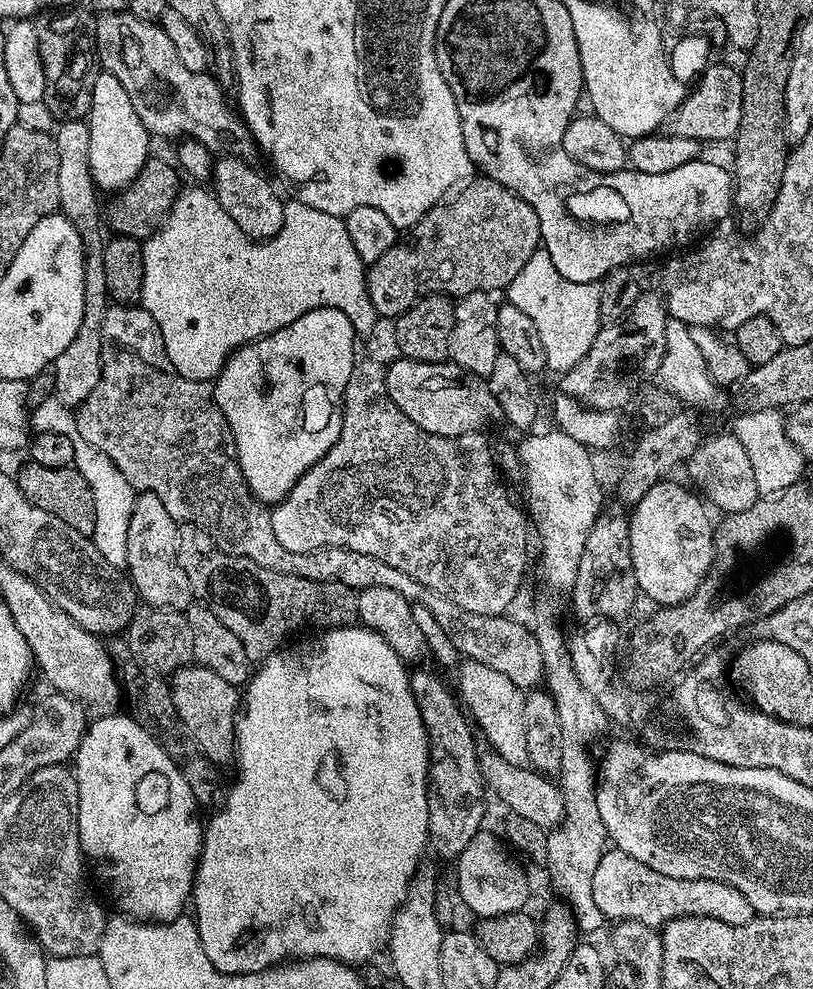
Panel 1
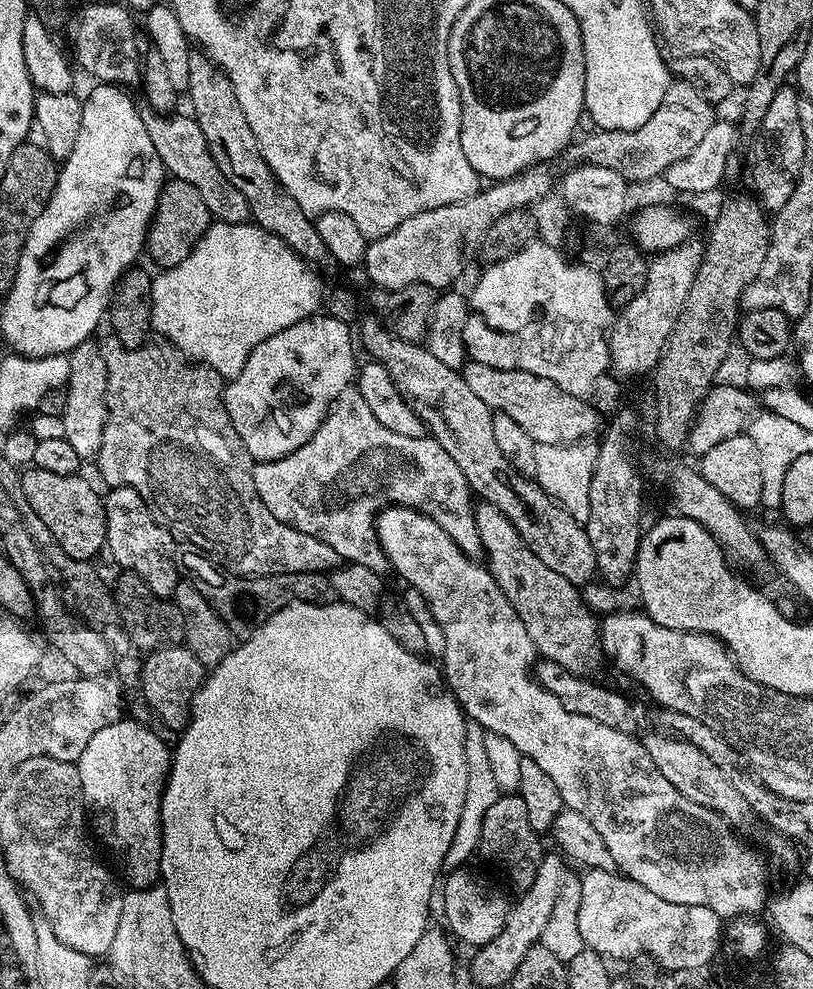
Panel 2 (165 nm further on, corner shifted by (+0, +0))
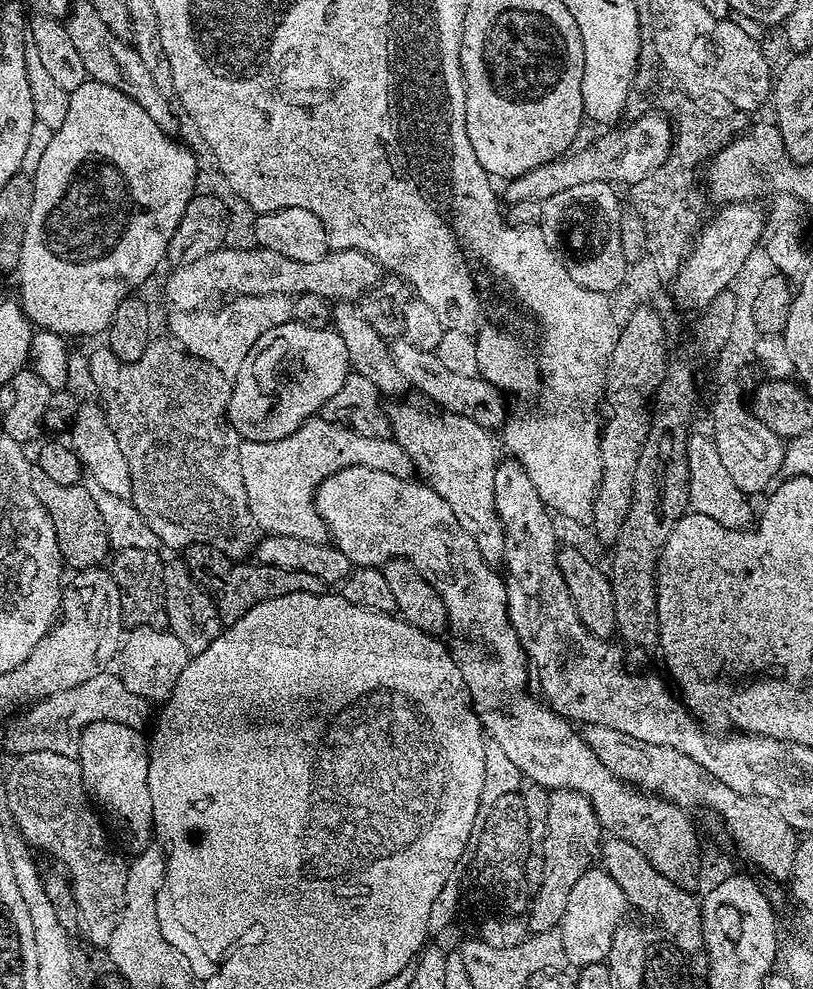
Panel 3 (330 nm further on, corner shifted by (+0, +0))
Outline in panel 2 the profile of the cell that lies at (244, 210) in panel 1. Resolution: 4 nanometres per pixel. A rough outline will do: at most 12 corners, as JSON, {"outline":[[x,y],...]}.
{"outline":[[140,117],[175,179],[190,182],[217,221],[252,215],[218,170],[196,119]]}

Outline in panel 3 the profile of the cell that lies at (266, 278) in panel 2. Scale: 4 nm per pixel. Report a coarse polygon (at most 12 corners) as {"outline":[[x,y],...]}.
{"outline":[[283,294],[173,311],[175,343],[233,381],[258,338],[293,319]]}

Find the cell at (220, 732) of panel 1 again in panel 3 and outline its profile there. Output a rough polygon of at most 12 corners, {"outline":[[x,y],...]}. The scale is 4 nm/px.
{"outline":[[132,628],[118,653],[130,694],[160,706],[189,659],[167,628]]}

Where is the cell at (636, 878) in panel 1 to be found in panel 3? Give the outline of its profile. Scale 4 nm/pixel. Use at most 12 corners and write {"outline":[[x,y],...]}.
{"outline":[[603,867],[574,882],[558,925],[569,965],[607,961],[624,892]]}

